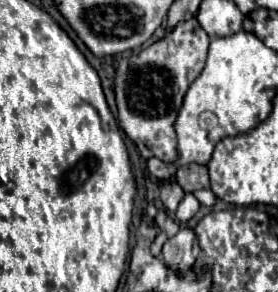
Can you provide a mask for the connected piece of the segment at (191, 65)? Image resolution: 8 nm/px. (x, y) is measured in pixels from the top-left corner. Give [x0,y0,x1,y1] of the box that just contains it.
[115,18,209,162]

